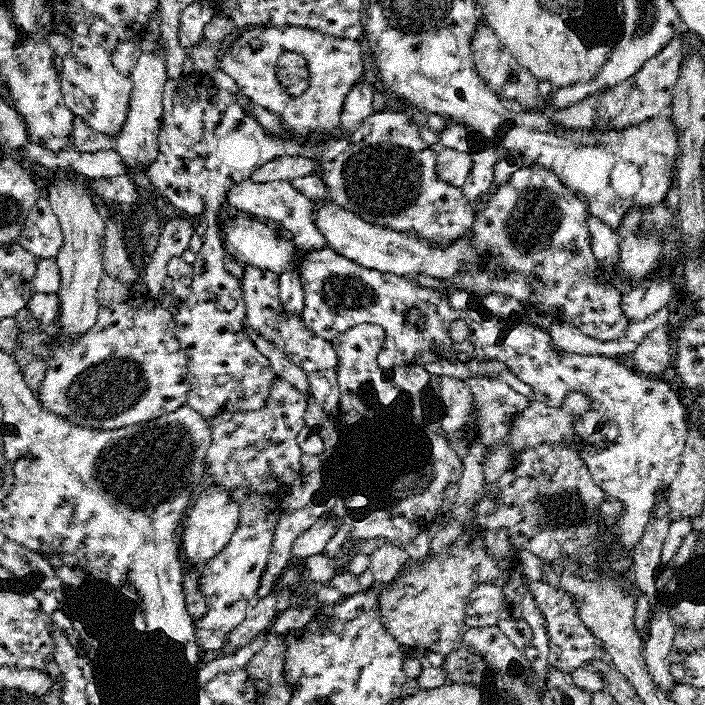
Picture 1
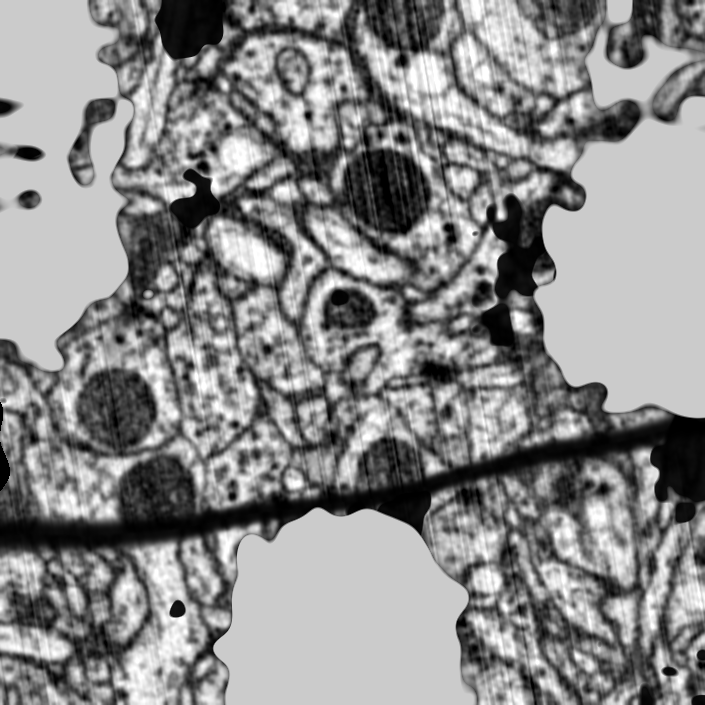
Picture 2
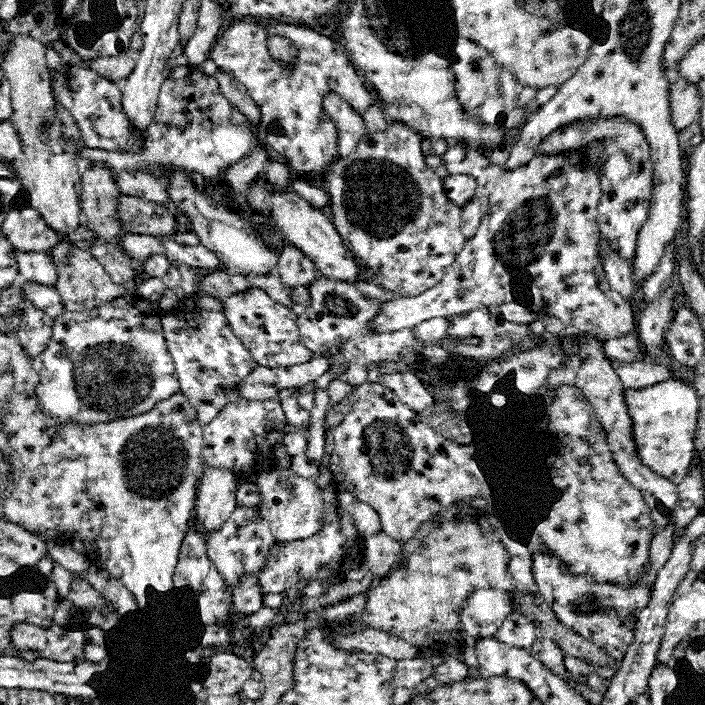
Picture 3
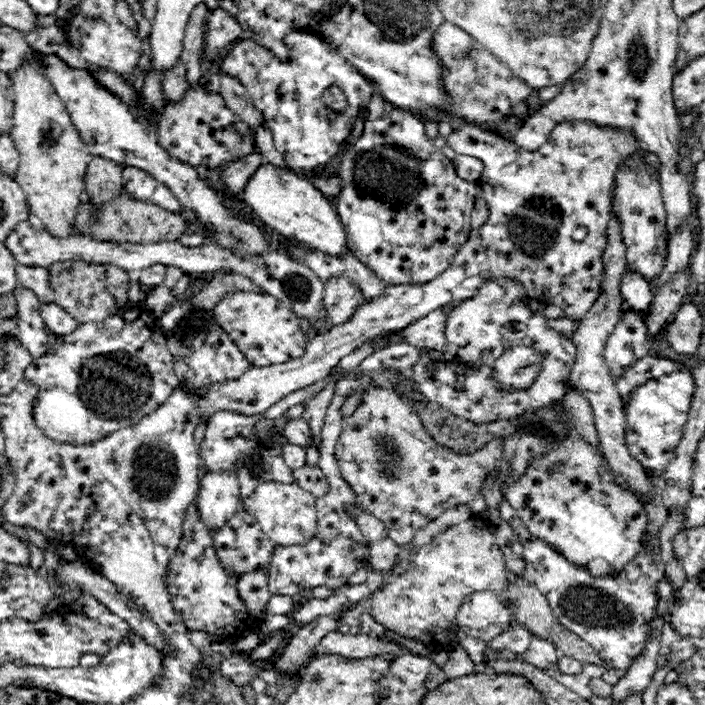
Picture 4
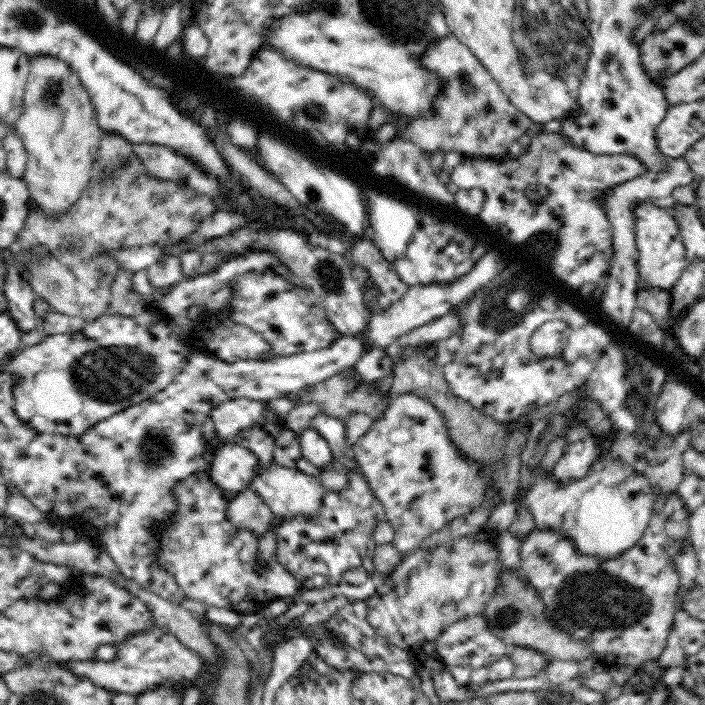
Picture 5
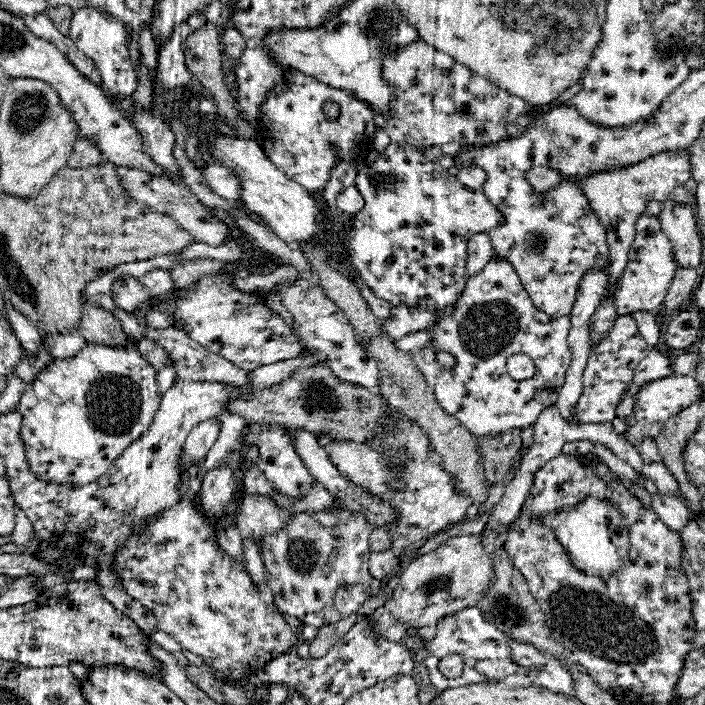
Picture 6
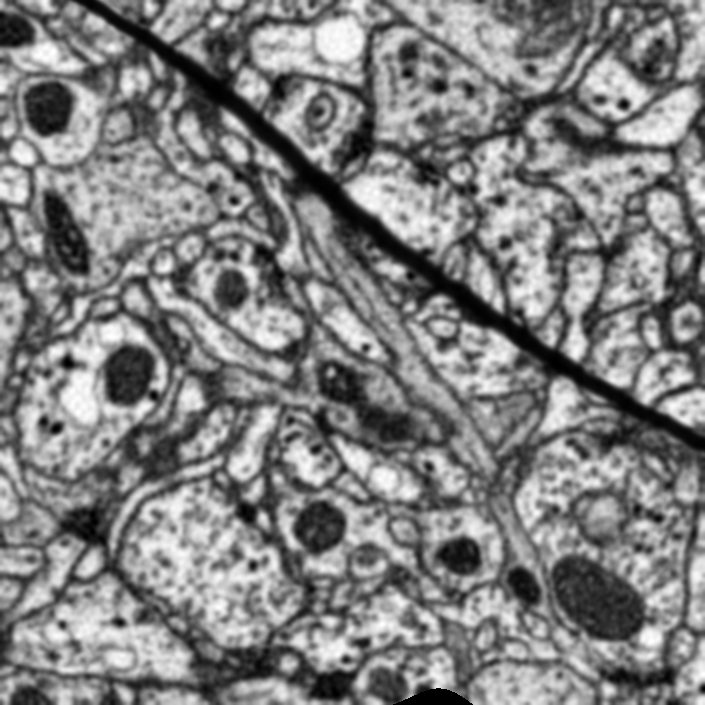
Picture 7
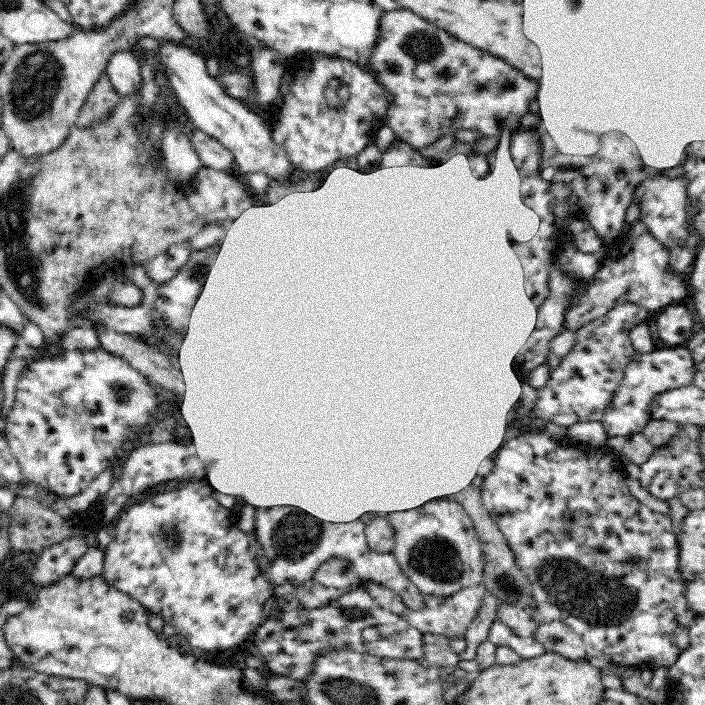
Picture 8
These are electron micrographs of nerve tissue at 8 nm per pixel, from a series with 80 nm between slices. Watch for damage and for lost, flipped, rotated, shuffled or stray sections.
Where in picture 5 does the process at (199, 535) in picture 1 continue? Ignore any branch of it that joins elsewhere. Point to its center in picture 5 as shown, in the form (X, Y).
(236, 466)

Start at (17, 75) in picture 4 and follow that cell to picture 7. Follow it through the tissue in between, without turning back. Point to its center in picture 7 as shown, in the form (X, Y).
(60, 115)

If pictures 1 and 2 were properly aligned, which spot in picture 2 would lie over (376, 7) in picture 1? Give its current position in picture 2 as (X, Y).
(370, 14)

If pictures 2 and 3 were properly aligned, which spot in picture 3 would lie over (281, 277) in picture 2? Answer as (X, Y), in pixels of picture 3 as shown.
(275, 275)

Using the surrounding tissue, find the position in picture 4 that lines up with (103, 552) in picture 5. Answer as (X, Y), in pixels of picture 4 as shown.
(98, 570)

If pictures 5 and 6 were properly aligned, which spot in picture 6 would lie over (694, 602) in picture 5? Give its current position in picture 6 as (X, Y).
(696, 640)

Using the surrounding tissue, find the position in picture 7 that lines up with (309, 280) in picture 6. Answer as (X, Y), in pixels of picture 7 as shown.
(312, 248)

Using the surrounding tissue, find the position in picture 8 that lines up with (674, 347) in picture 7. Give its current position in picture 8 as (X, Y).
(660, 351)

